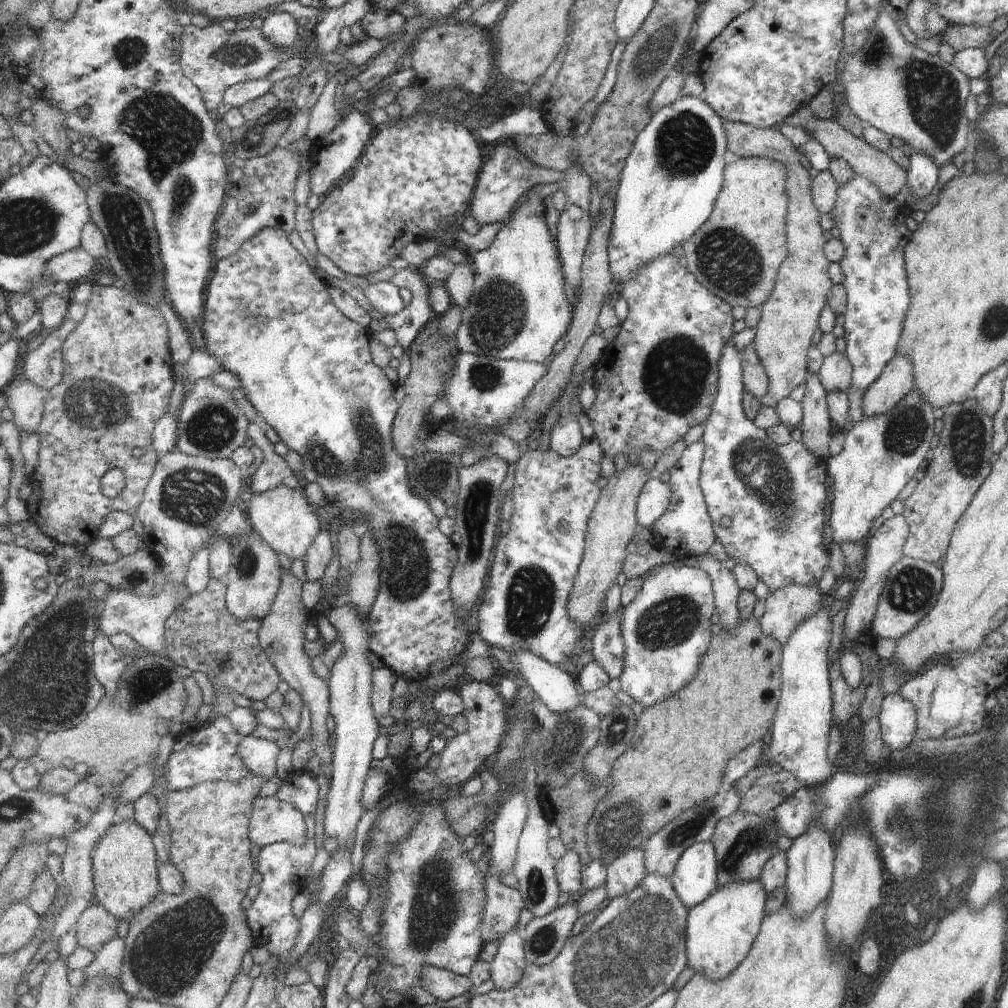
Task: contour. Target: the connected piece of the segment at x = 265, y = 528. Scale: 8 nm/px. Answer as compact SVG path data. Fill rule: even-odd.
M278 486L268 492L253 492L247 511L252 526L280 554L285 554L292 562L306 561L308 552L322 532L322 522L316 515L316 507L304 490L290 486Z

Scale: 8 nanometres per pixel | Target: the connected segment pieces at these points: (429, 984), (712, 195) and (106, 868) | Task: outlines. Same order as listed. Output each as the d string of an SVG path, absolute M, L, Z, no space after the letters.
M426 966L422 976L421 987L431 992L436 998L448 1002L468 992L474 992L476 986L473 978L456 974L438 966Z
M683 96L668 108L653 116L650 126L640 134L635 149L628 159L617 194L617 211L613 226L610 256L614 287L621 291L628 282L638 280L640 272L660 256L670 256L678 246L683 246L700 232L700 226L714 210L722 192L722 168L726 142L724 119L697 96Z
M120 819L101 838L94 855L97 898L118 920L131 922L163 891L155 838L137 821Z

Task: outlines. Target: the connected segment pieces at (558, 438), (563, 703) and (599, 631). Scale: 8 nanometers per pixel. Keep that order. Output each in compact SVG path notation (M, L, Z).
M574 415L567 423L560 421L554 426L551 433L551 449L562 458L570 458L580 452L584 437L583 426Z
M530 650L512 654L511 660L552 712L566 714L586 706L577 677L565 668L544 660Z
M621 606L612 618L602 618L593 631L592 650L596 664L602 664L612 678L621 679L626 668L626 642L622 634L626 607Z

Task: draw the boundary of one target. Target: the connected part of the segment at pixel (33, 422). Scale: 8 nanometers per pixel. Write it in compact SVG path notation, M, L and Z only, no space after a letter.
M18 374L14 384L4 392L8 406L15 412L15 424L26 432L41 432L46 414L46 398L50 390L44 390Z

